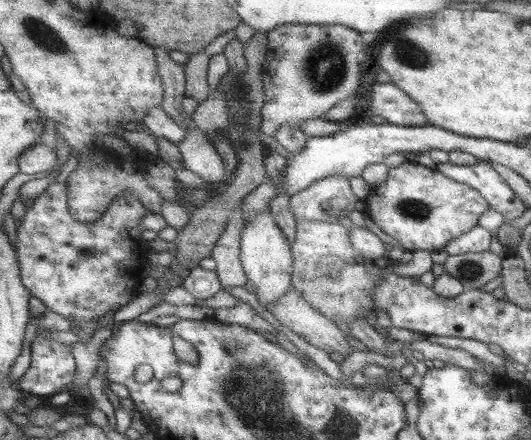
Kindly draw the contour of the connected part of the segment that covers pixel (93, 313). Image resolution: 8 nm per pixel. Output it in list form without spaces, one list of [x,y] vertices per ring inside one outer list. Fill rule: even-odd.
[[[57,182],[52,183],[45,190],[45,193],[42,193],[36,200],[34,200],[34,204],[26,211],[23,225],[18,228],[17,251],[20,267],[22,268],[23,283],[30,289],[31,294],[35,298],[38,298],[48,310],[58,313],[65,318],[73,319],[72,324],[87,323],[92,319],[96,319],[96,317],[103,317],[103,315],[107,314],[113,316],[120,308],[127,305],[137,297],[139,287],[141,287],[141,283],[143,283],[145,265],[147,265],[148,262],[147,255],[149,255],[151,249],[149,248],[148,241],[143,237],[145,231],[143,227],[141,227],[141,221],[145,219],[145,215],[148,215],[148,213],[149,211],[142,202],[142,199],[139,199],[136,193],[125,192],[114,199],[114,202],[109,206],[109,209],[103,214],[101,219],[98,219],[93,223],[82,222],[75,219],[75,216],[71,213],[70,194],[67,182],[64,184]]]

